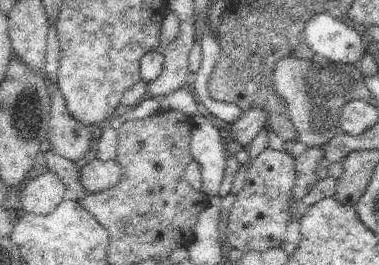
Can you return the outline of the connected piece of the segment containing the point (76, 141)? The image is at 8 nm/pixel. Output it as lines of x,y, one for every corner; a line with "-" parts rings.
53,89
50,94
49,132
46,139
49,147
73,162
84,162
89,157
96,134
70,115
59,89

